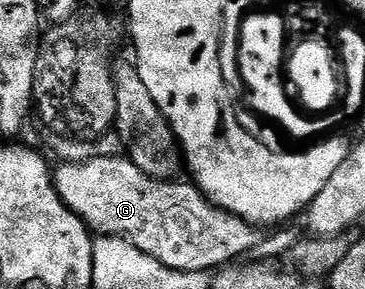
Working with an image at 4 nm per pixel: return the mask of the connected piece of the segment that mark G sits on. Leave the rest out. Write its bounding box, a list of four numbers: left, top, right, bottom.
[53,155,261,272]

